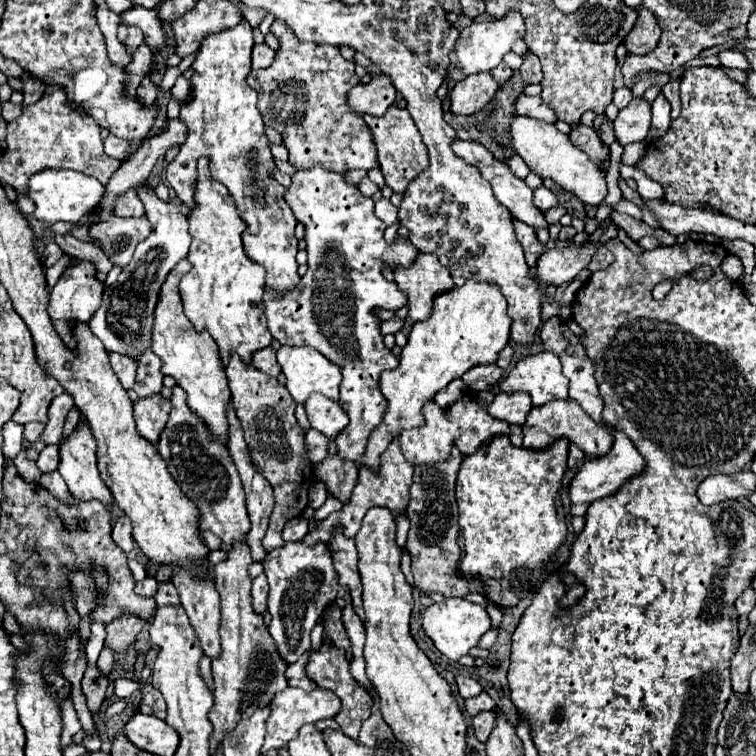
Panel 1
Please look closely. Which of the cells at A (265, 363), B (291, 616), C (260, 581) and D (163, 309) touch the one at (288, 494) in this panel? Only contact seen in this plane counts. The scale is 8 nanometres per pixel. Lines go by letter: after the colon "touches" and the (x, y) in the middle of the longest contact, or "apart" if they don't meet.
A: touches (262, 371)
B: touches (276, 547)
C: apart
D: touches (227, 382)

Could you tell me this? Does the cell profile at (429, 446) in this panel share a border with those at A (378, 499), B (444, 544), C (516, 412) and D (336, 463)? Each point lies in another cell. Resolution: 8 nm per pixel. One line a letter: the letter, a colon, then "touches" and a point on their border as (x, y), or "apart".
A: touches (403, 454)
B: touches (439, 460)
C: apart
D: apart

